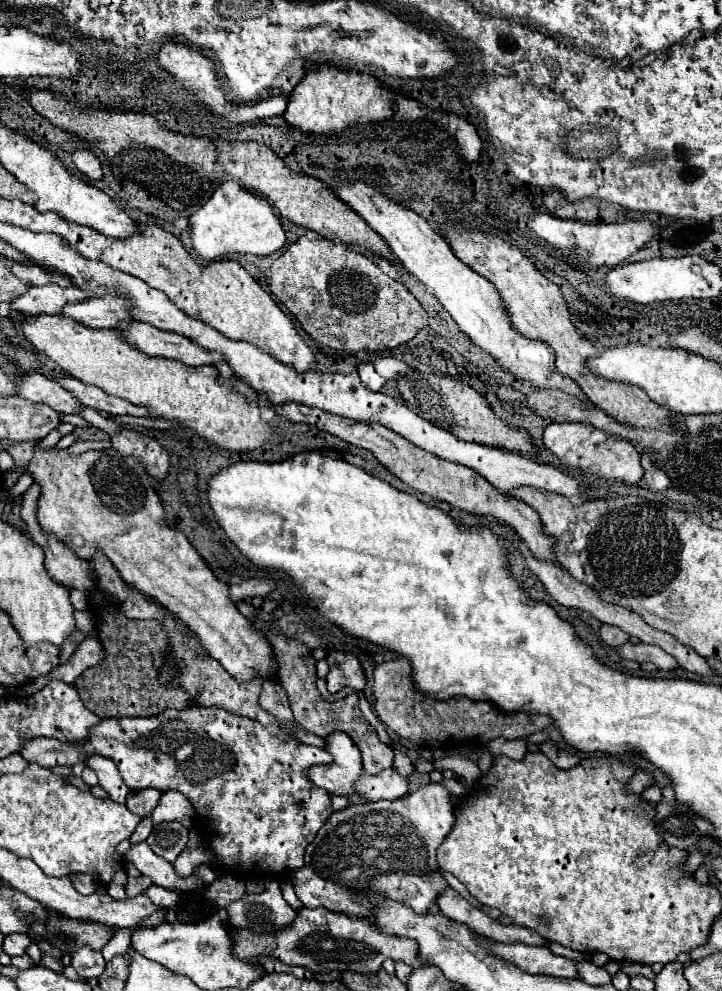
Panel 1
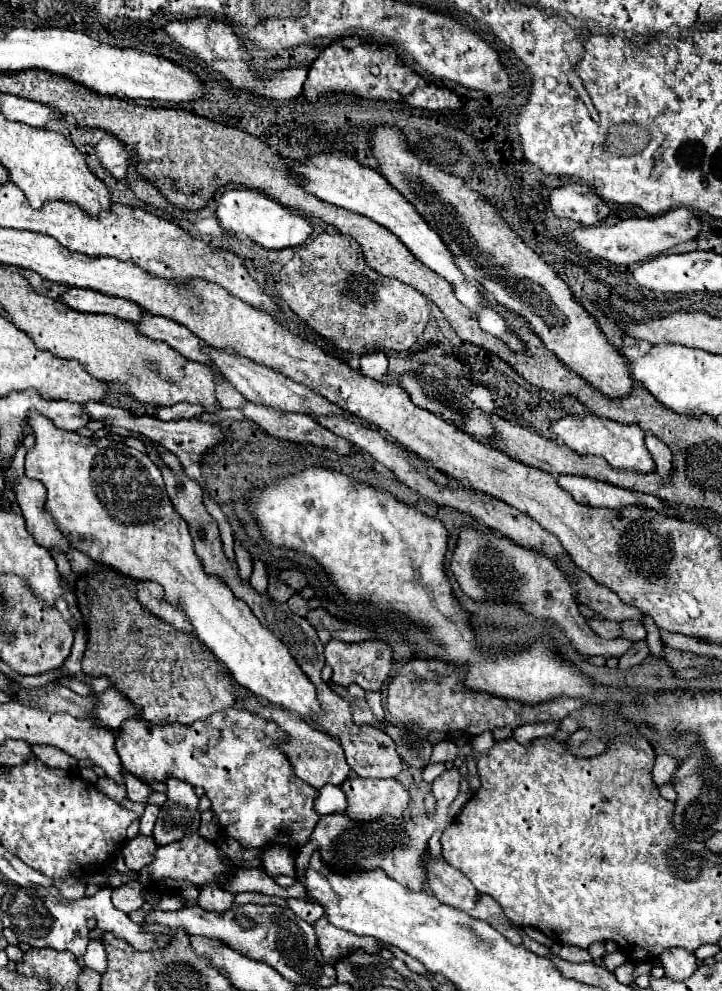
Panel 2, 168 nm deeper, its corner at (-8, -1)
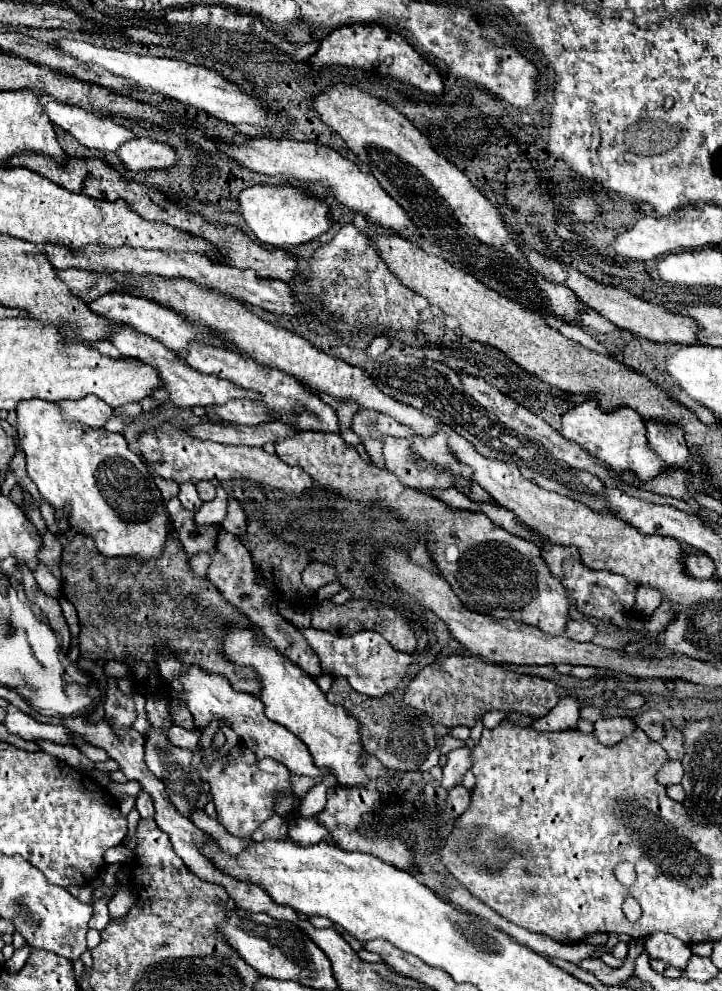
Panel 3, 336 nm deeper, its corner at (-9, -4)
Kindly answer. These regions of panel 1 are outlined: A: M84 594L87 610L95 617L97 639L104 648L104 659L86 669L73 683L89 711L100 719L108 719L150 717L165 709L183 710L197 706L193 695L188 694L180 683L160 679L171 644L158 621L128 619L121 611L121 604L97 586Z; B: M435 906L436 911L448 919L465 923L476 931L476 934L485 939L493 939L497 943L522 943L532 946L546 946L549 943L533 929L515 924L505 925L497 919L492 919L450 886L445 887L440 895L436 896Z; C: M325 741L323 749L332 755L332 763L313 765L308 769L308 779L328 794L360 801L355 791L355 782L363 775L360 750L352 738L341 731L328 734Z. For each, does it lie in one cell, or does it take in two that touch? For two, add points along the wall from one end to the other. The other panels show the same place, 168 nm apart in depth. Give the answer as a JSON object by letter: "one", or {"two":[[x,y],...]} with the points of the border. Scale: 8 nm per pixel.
{"A":"one","B":"one","C":"one"}

